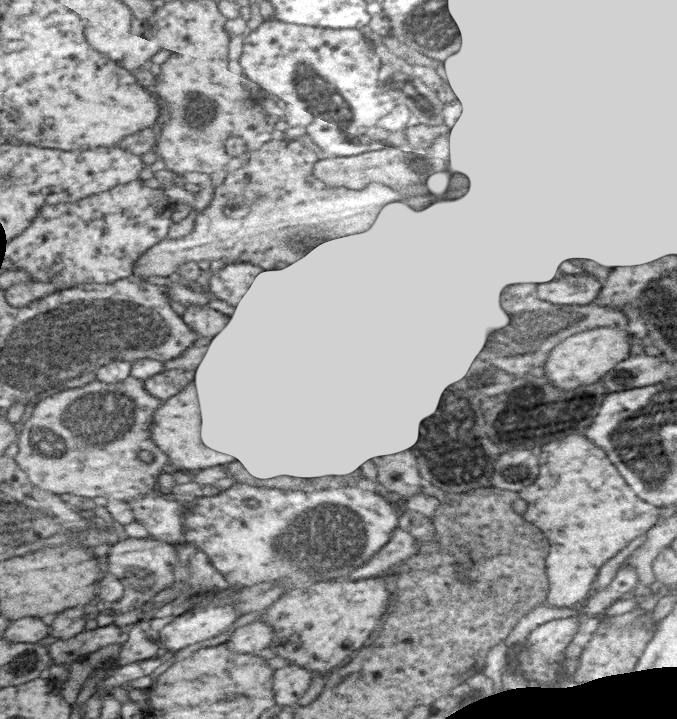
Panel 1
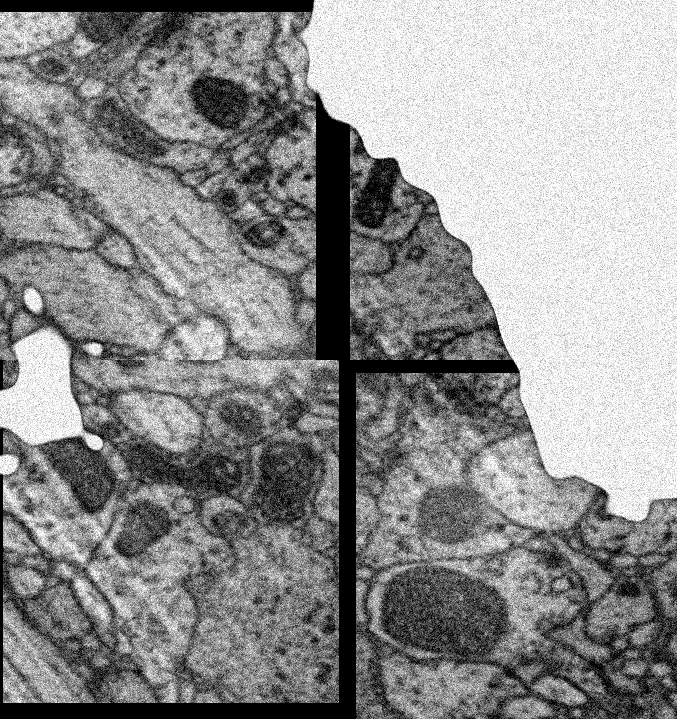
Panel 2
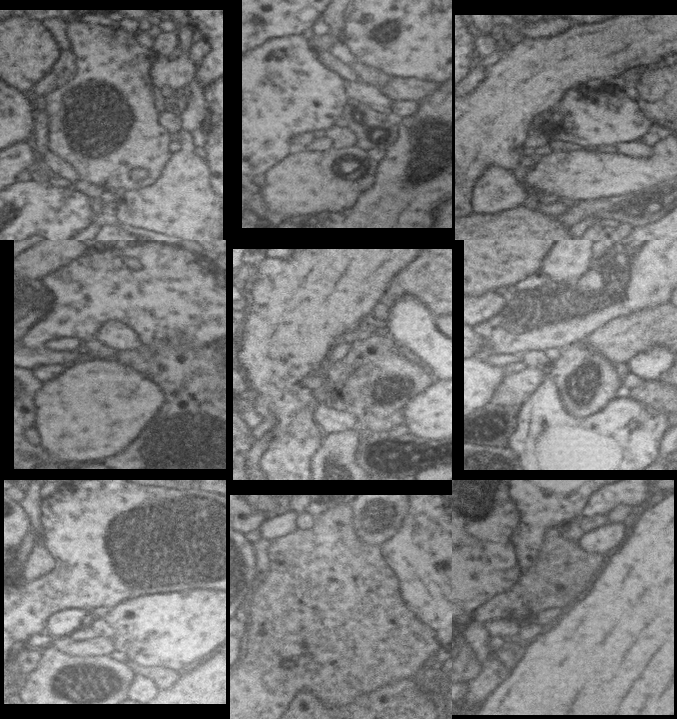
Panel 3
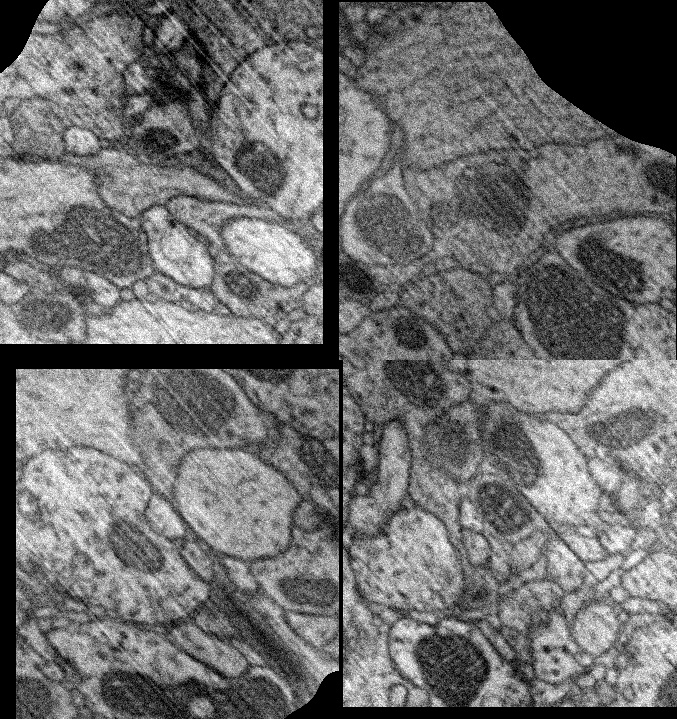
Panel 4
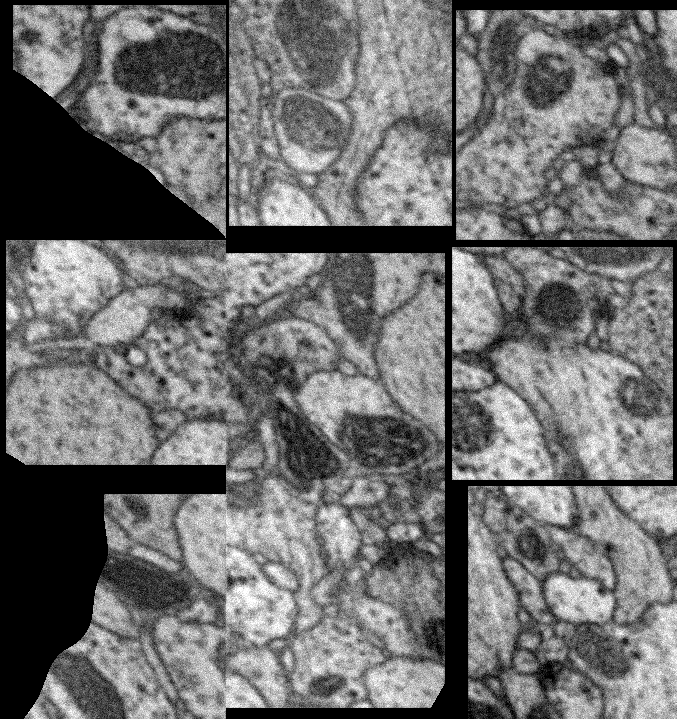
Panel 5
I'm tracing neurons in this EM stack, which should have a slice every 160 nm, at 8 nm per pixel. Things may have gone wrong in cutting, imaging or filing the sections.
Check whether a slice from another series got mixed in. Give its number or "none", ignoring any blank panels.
none

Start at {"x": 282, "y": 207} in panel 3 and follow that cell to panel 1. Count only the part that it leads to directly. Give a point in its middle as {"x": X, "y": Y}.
{"x": 393, "y": 169}

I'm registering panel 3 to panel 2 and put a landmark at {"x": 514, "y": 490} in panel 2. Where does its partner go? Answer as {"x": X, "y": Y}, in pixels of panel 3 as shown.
{"x": 134, "y": 420}

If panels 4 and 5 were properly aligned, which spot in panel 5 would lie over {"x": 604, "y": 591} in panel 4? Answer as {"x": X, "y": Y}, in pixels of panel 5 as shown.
{"x": 670, "y": 144}

